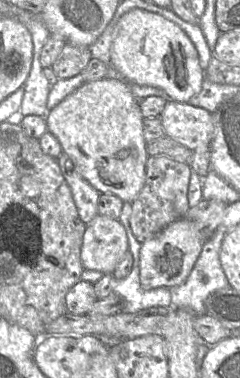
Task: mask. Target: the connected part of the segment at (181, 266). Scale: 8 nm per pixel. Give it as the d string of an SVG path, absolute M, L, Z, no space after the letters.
M187 217L171 223L160 233L141 243L139 278L142 287L172 288L183 284L200 255L203 243L195 226Z

